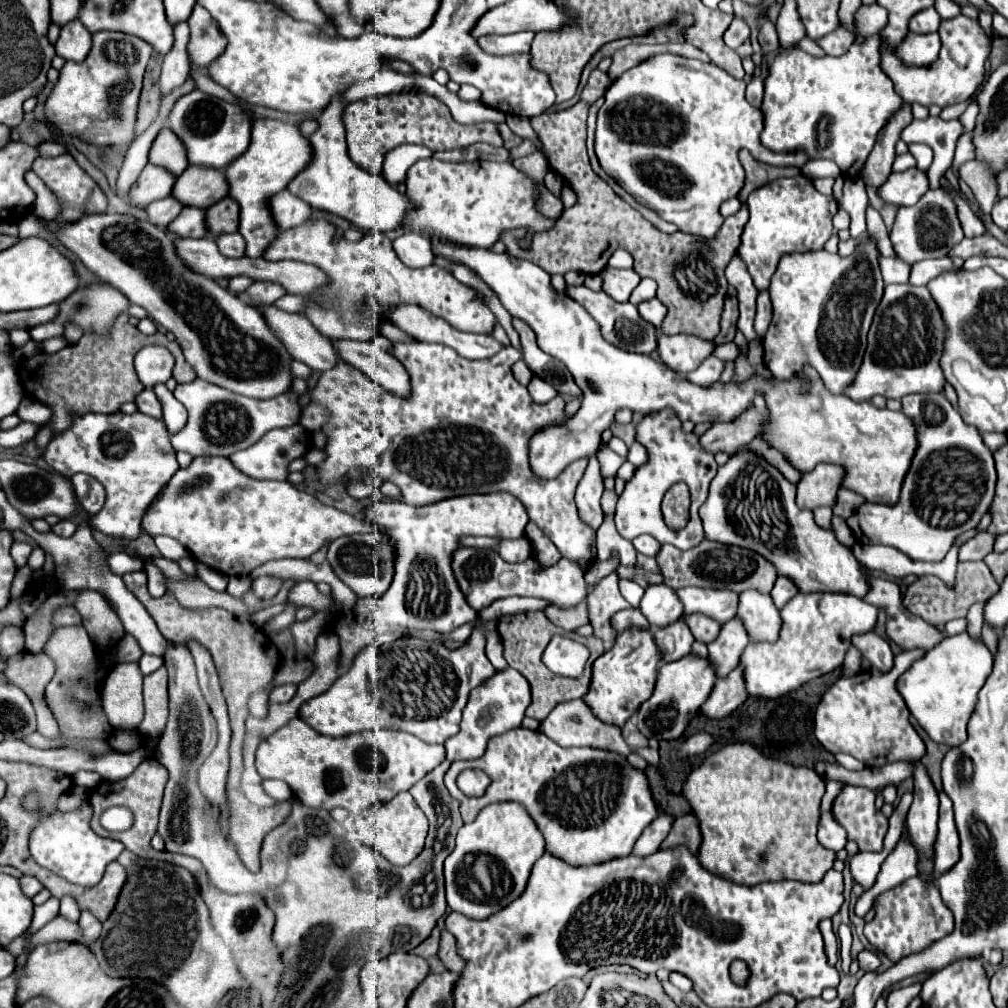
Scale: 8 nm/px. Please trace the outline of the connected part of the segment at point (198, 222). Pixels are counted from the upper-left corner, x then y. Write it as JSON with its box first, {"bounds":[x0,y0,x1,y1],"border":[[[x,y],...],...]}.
{"bounds":[167,207,205,237],"border":[[[183,207],[183,211],[175,217],[173,225],[169,225],[167,229],[177,237],[205,237],[205,211],[195,207]]]}

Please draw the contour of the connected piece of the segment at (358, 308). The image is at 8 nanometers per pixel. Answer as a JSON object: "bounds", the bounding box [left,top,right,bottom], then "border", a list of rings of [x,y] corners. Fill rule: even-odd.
{"bounds":[263,219,495,341],"border":[[[313,219],[305,225],[279,231],[273,243],[263,251],[263,259],[281,261],[281,259],[295,259],[303,263],[317,265],[327,277],[329,285],[317,289],[317,293],[305,295],[305,317],[313,323],[313,327],[329,337],[331,341],[341,339],[357,339],[357,341],[371,341],[377,333],[379,321],[389,321],[389,309],[397,305],[421,305],[433,317],[445,319],[449,325],[457,327],[459,331],[471,333],[485,333],[491,335],[495,327],[495,315],[483,305],[477,293],[461,285],[453,275],[437,265],[411,269],[405,267],[399,257],[395,255],[391,241],[387,235],[379,233],[365,233],[359,241],[345,241],[335,239],[335,227],[329,219]],[[377,301],[381,313],[375,315],[369,311],[369,303]]]}

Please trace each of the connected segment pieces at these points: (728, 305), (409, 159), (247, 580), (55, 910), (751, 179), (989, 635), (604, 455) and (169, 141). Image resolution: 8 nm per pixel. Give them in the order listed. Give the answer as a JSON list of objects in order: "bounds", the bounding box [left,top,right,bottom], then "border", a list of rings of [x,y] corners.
[{"bounds":[715,287,737,343],"border":[[[729,287],[729,297],[725,301],[725,311],[723,311],[723,321],[721,321],[721,333],[715,337],[715,343],[727,343],[733,341],[735,335],[735,323],[737,323],[737,297],[735,289]]]},{"bounds":[383,145,433,187],"border":[[[399,145],[385,155],[383,179],[389,185],[397,187],[399,183],[405,183],[405,173],[413,163],[417,163],[417,159],[425,159],[431,155],[433,153],[423,145]]]},{"bounds":[227,577,251,597],"border":[[[229,577],[227,593],[233,597],[241,597],[251,587],[251,577]]]},{"bounds":[24,897,59,937],"border":[[[51,897],[43,905],[35,906],[31,927],[24,933],[25,937],[35,933],[35,929],[41,929],[45,923],[55,919],[57,915],[59,915],[59,899],[55,899],[55,897]]]},{"bounds":[739,149,799,201],"border":[[[741,149],[739,159],[741,159],[741,165],[743,165],[745,173],[747,173],[745,187],[739,193],[741,201],[745,201],[751,191],[755,191],[755,189],[779,179],[779,177],[797,177],[799,175],[799,169],[783,169],[783,167],[771,167],[771,165],[759,163],[757,159],[751,157],[751,153],[747,149]]]},{"bounds":[981,627,999,655],"border":[[[983,627],[981,637],[983,637],[983,643],[989,647],[989,651],[991,651],[993,655],[997,655],[997,643],[999,643],[999,637],[995,635],[995,631],[989,629],[989,627]]]},{"bounds":[597,447,625,479],"border":[[[609,447],[605,449],[599,449],[597,451],[597,459],[601,461],[601,477],[607,479],[607,477],[613,477],[617,473],[617,469],[623,465],[625,459],[621,459],[617,453],[613,453]]]},{"bounds":[149,127,189,177],"border":[[[165,127],[159,131],[149,149],[149,163],[169,169],[169,173],[175,173],[175,177],[179,177],[183,169],[189,165],[183,143]]]}]

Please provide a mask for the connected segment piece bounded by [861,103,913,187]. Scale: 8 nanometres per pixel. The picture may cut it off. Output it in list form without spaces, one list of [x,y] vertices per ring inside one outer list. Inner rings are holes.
[[[905,103],[893,117],[891,121],[885,125],[885,129],[881,129],[877,143],[873,147],[873,151],[869,153],[861,175],[865,185],[873,185],[879,187],[887,181],[887,177],[891,175],[891,165],[895,161],[895,143],[899,141],[899,133],[905,125],[911,123],[911,107]]]

